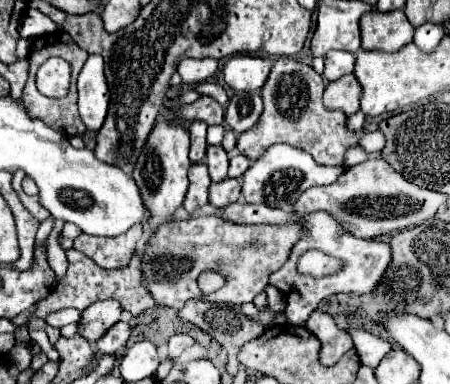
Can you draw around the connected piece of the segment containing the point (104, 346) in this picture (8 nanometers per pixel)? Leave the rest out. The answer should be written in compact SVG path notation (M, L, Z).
M118 322L114 324L98 342L96 342L96 348L102 352L102 354L114 354L114 352L120 352L126 344L130 336L130 326L126 322Z

